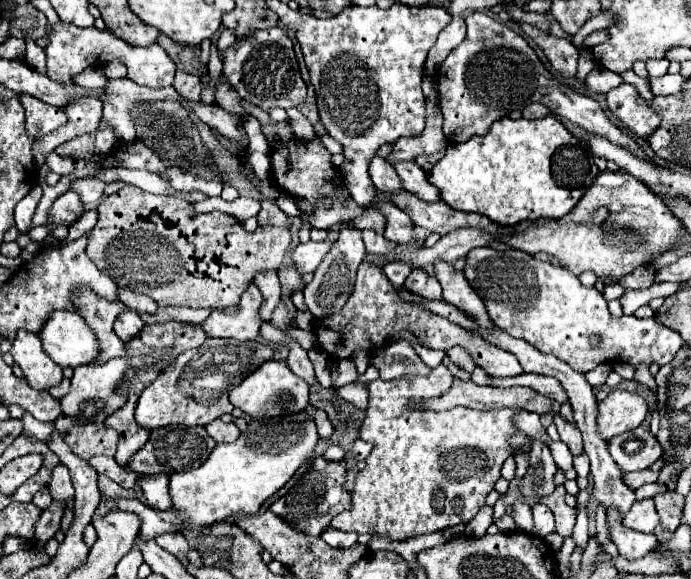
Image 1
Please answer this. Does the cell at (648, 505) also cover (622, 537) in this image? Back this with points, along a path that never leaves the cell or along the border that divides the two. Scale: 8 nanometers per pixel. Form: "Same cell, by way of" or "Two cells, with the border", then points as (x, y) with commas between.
Two cells, with the border (622, 519), (623, 527), (635, 530), (636, 532), (642, 532), (642, 534), (653, 533)

